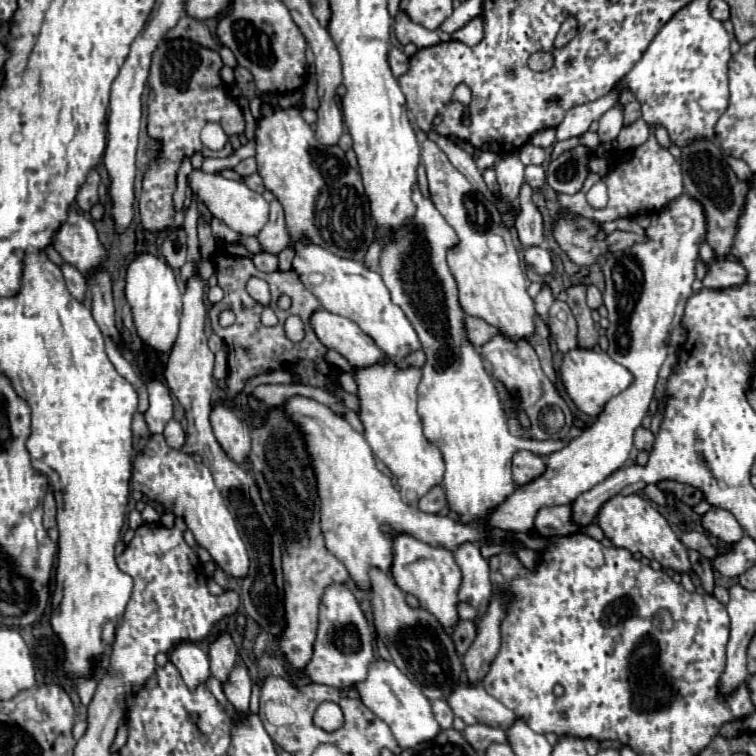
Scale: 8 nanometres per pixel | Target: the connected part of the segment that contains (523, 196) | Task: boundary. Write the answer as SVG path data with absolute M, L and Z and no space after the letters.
M523 184L519 200L517 200L517 220L515 228L519 232L519 240L525 248L529 246L539 246L545 240L545 230L543 230L543 216L537 210L537 206L531 200L533 190Z

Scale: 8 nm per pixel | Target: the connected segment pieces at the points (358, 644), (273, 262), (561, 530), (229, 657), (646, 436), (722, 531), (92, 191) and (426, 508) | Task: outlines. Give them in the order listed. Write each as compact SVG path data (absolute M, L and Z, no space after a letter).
M347 584L327 586L319 606L319 630L313 648L313 658L305 668L305 674L317 684L327 684L343 690L365 680L369 662L372 661L373 634L369 630L363 610L359 608L357 598L347 588Z
M259 252L259 254L253 254L251 260L253 260L255 268L261 272L275 272L277 270L277 256L273 256L273 254Z
M545 506L535 516L535 532L539 536L569 536L579 526L569 524L569 506Z
M223 630L217 640L211 642L209 646L209 664L211 664L211 674L219 680L225 682L231 668L235 666L237 658L237 648L233 644L233 638L227 630Z
M637 428L637 432L635 432L635 448L637 448L637 450L647 450L647 452L651 452L653 440L655 440L655 436L651 434L651 430L647 430L647 428Z
M711 506L711 510L701 516L701 526L713 538L717 538L725 544L733 544L743 536L743 528L735 520L735 516L729 510L717 508L717 506Z
M91 170L89 176L87 176L87 180L85 180L85 184L83 184L83 186L79 188L79 192L77 192L75 202L77 202L79 210L83 210L85 214L91 210L93 204L99 202L99 192L97 192L97 188L99 188L99 180L101 180L101 178L99 178L97 170Z
M437 484L433 486L421 500L419 500L419 510L421 512L439 512L441 508L447 506L447 500L445 500L445 492L443 492L443 486Z

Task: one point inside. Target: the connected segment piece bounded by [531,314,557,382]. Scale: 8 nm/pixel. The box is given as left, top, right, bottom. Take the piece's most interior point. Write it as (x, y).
(540, 340)

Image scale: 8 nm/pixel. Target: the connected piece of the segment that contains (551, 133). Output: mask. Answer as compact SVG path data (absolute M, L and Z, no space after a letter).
M545 128L545 130L539 130L531 136L529 140L533 146L541 146L541 148L549 148L555 144L555 130L553 128Z

